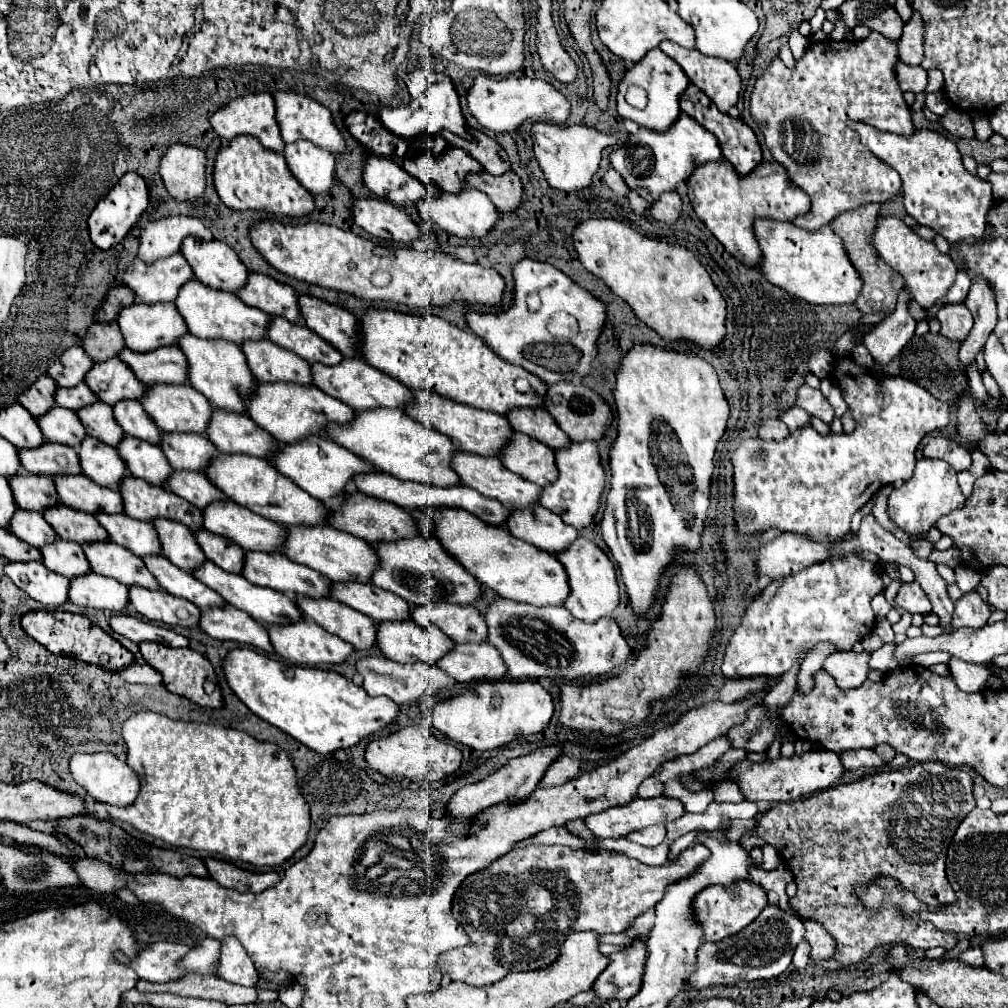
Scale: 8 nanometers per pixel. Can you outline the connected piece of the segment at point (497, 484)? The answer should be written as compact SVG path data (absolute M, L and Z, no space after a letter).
M457 452L453 456L451 466L459 474L459 478L461 478L461 482L465 486L475 488L477 492L481 492L487 498L499 500L507 508L519 508L519 510L531 508L531 506L535 506L539 502L541 492L543 492L543 488L539 484L533 484L533 482L521 478L519 474L513 474L511 470L507 470L499 458L485 458L485 456L477 456L477 454Z

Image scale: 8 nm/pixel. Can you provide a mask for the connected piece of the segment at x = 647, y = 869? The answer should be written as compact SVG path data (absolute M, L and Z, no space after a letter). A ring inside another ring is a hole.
M693 844L683 850L673 864L663 866L647 866L639 860L627 858L625 854L617 852L591 852L591 850L573 850L569 846L529 846L523 850L513 850L503 858L495 860L485 870L469 874L463 884L457 888L453 898L453 916L461 922L469 936L469 944L439 956L437 966L443 976L451 980L463 980L469 984L491 984L505 978L511 970L531 970L531 966L539 968L551 964L557 958L559 946L563 944L565 936L571 932L585 932L595 930L599 934L607 932L623 932L629 924L649 908L653 908L665 892L665 886L685 878L689 870L695 870L699 862L707 858L709 850L703 844ZM549 878L555 878L555 886L549 890Z

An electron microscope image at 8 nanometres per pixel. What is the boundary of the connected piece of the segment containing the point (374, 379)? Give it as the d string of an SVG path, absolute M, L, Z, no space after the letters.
M345 358L339 366L319 366L319 364L313 364L311 372L315 374L315 386L319 390L323 390L325 394L345 402L355 412L377 410L377 408L405 408L405 406L415 404L415 396L413 396L413 392L407 386L399 384L389 374L373 368L365 360Z

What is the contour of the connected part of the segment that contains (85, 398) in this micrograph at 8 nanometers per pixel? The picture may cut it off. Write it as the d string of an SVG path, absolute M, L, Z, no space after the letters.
M81 382L81 384L75 386L75 388L61 388L61 390L57 390L57 394L55 394L57 406L71 408L71 410L81 410L81 408L85 408L85 406L95 404L97 400L99 400L99 398L95 396L95 392L93 392L85 382Z

